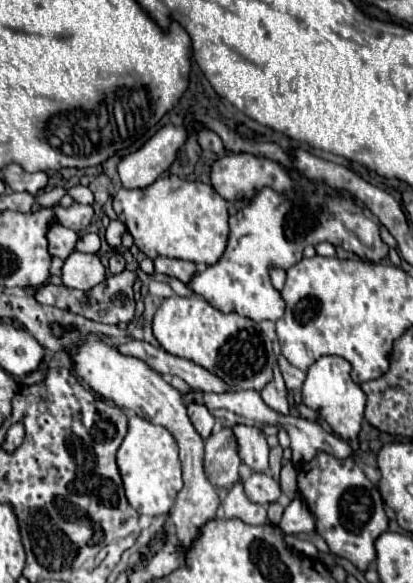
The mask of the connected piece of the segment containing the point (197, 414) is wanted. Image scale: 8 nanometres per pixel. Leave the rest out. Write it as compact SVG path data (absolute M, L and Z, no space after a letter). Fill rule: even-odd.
M187 404L187 412L189 412L189 418L195 426L195 430L199 432L199 436L205 440L209 438L211 430L213 430L213 424L215 424L215 418L209 414L209 410L201 404Z

